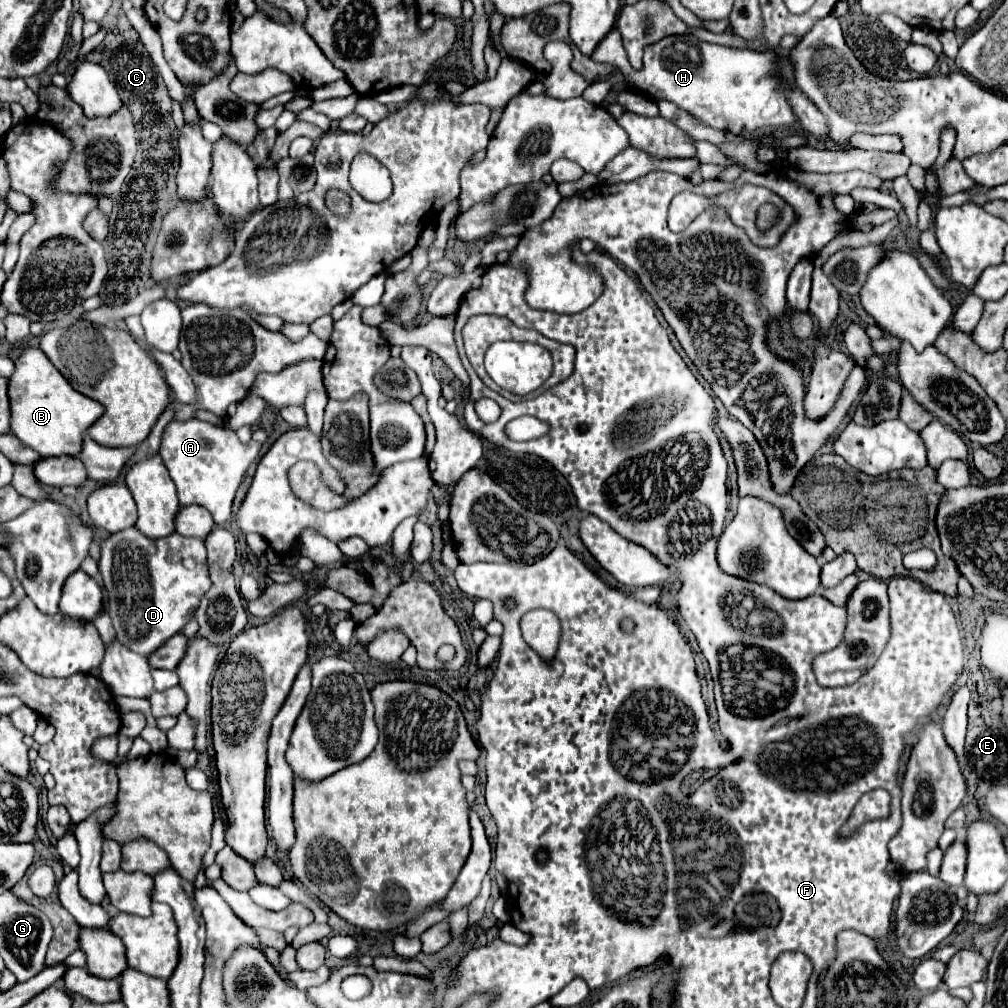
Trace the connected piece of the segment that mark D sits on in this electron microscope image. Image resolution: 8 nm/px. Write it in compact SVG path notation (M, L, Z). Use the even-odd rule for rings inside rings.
M131 526L107 536L99 546L99 572L117 640L147 658L165 640L183 630L193 618L199 600L211 588L205 544L199 538L185 538L175 532L165 540L151 540Z

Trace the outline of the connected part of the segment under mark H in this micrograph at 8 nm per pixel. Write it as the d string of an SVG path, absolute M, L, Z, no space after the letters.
M609 32L605 36L605 40L593 50L591 58L595 62L615 64L623 74L627 74L631 78L633 88L637 92L641 92L643 96L669 100L669 102L677 104L679 108L683 108L683 110L691 112L693 116L697 116L703 124L709 124L717 130L729 130L733 134L745 134L745 136L763 136L769 130L777 130L779 126L781 128L793 126L797 122L795 114L791 112L791 104L787 100L787 96L795 88L793 66L791 66L789 56L783 56L779 52L759 52L747 50L747 48L715 46L715 44L701 42L695 36L681 34L681 36L667 36L661 42L647 46L645 56L643 56L643 70L637 72L637 70L631 68L631 64L627 60L623 44L619 42L619 34Z

